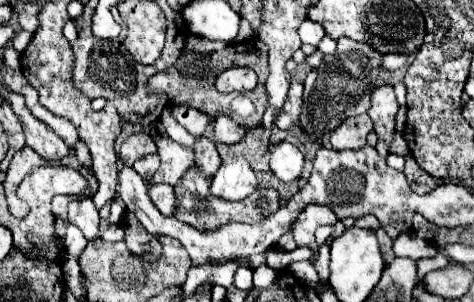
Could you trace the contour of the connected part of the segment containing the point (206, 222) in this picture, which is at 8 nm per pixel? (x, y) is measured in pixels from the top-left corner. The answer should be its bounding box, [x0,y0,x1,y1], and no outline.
[175,168,265,232]

